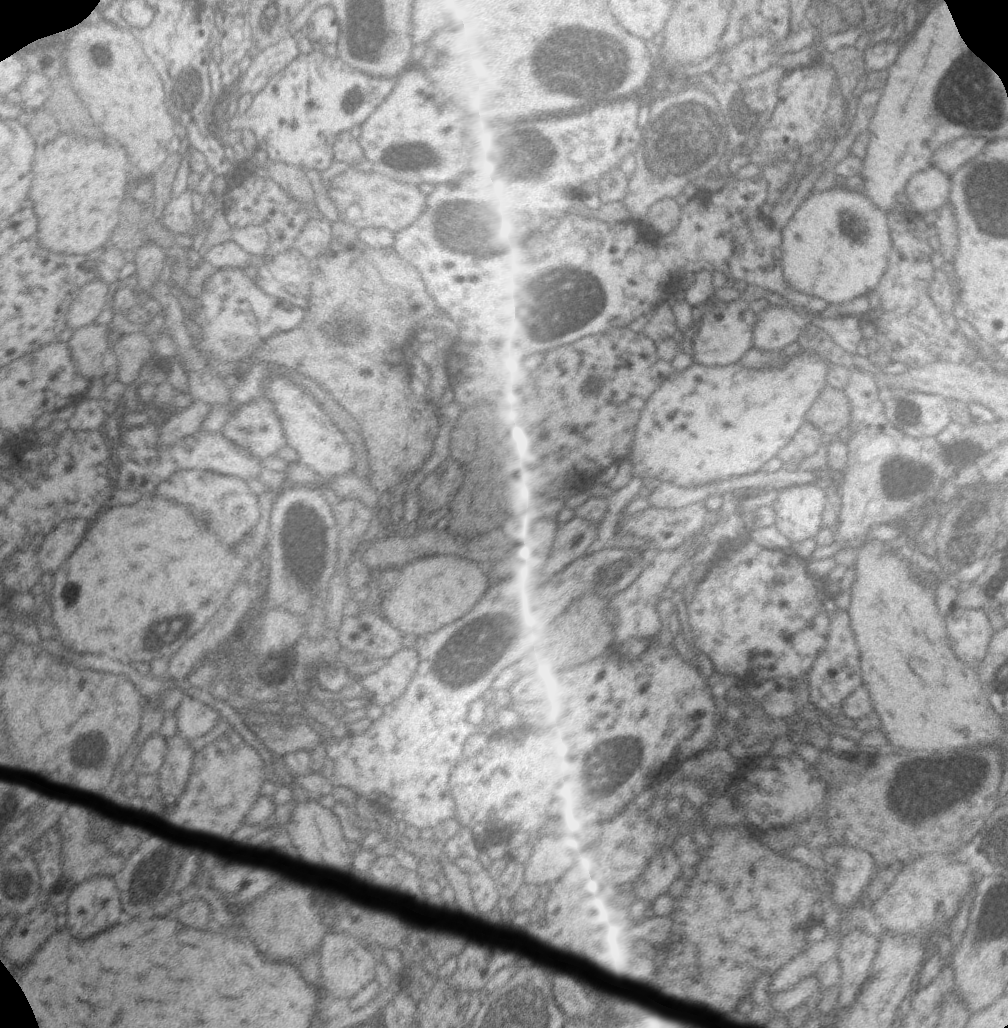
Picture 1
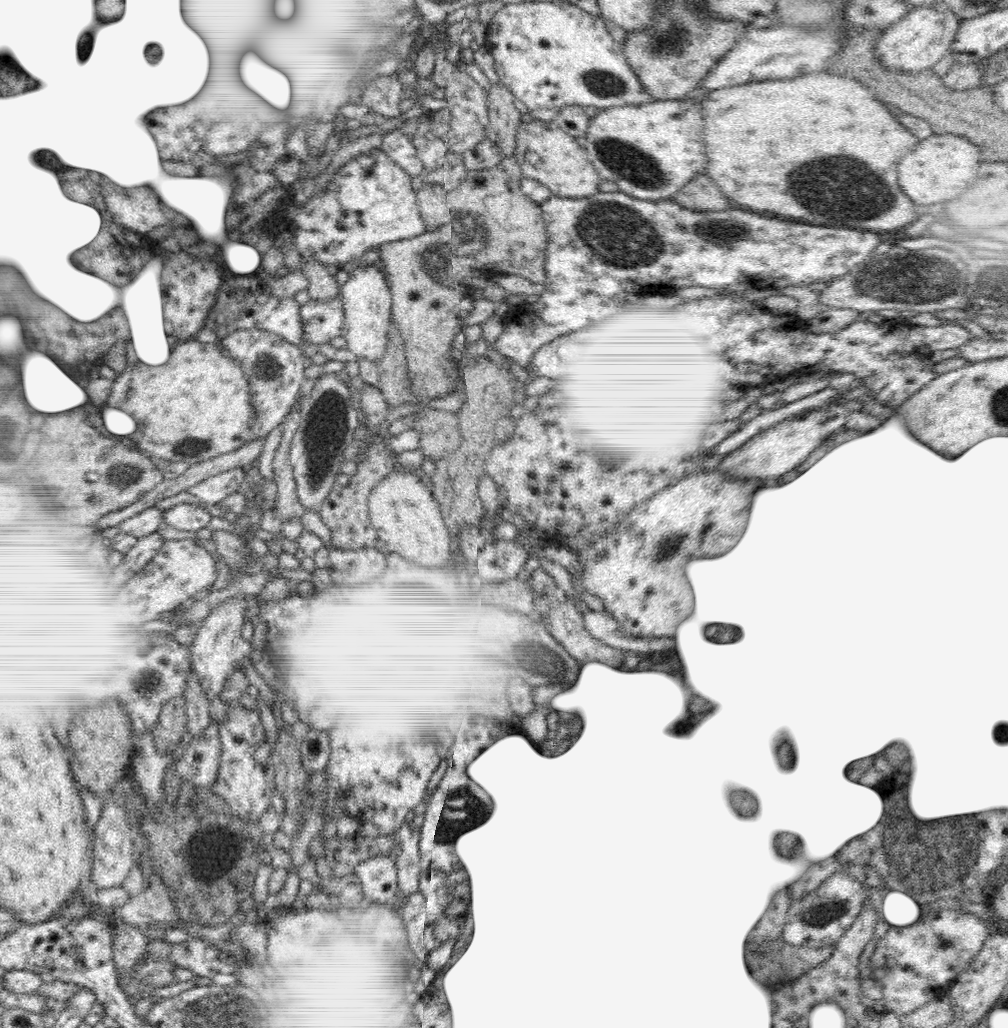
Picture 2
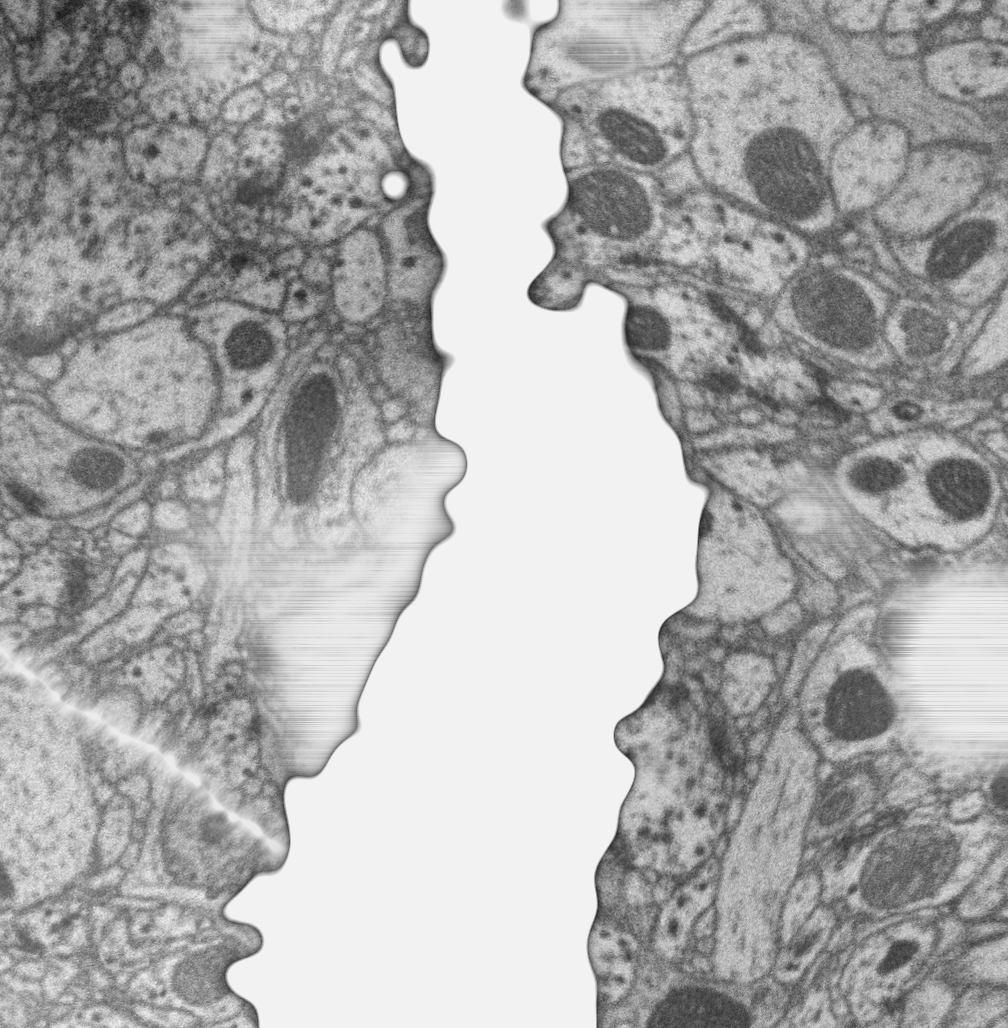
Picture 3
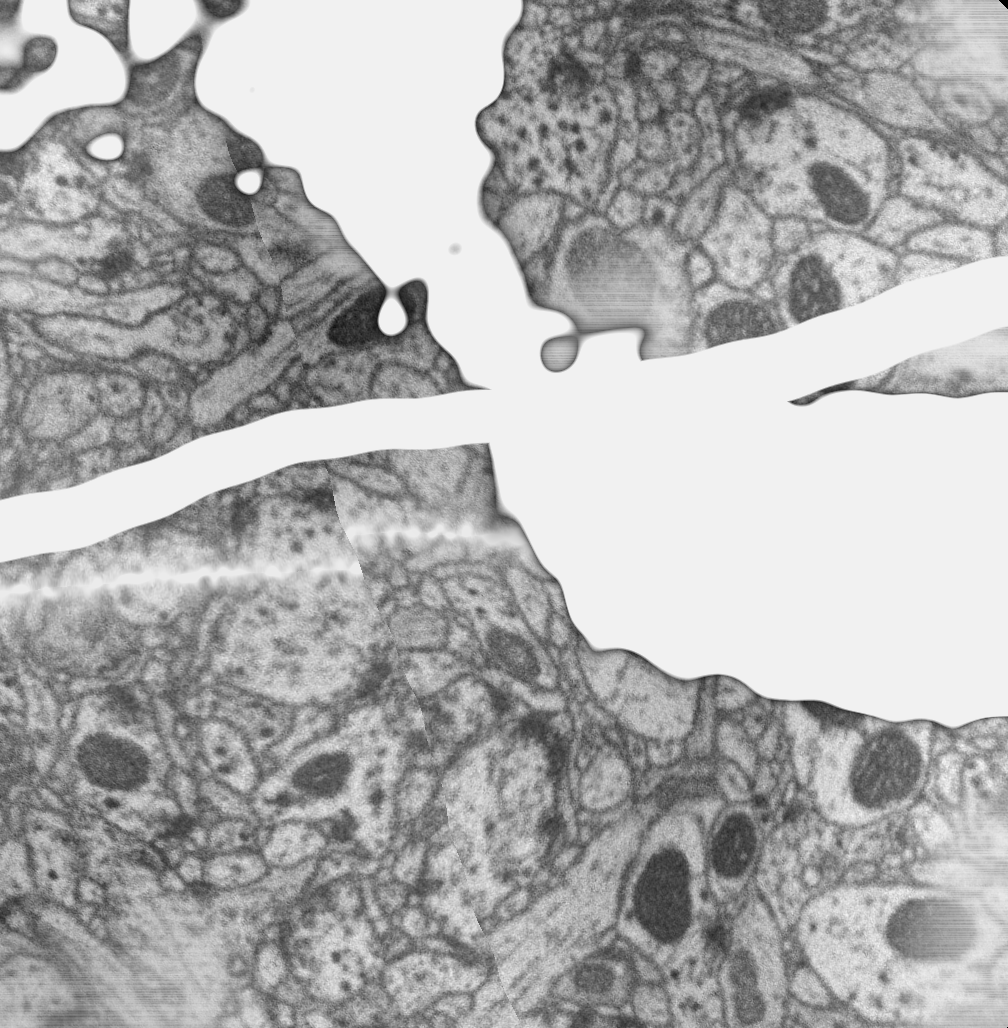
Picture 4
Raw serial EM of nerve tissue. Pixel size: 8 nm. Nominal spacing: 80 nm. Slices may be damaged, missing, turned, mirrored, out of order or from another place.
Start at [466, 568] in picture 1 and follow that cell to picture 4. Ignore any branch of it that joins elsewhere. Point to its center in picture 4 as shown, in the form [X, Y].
[427, 457]

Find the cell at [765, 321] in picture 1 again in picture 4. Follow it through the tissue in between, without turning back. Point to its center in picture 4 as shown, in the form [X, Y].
[735, 687]

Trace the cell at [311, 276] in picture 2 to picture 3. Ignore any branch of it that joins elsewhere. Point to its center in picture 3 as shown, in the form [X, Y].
[317, 271]

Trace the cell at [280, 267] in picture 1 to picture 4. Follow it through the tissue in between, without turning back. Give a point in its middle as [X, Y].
[626, 210]

